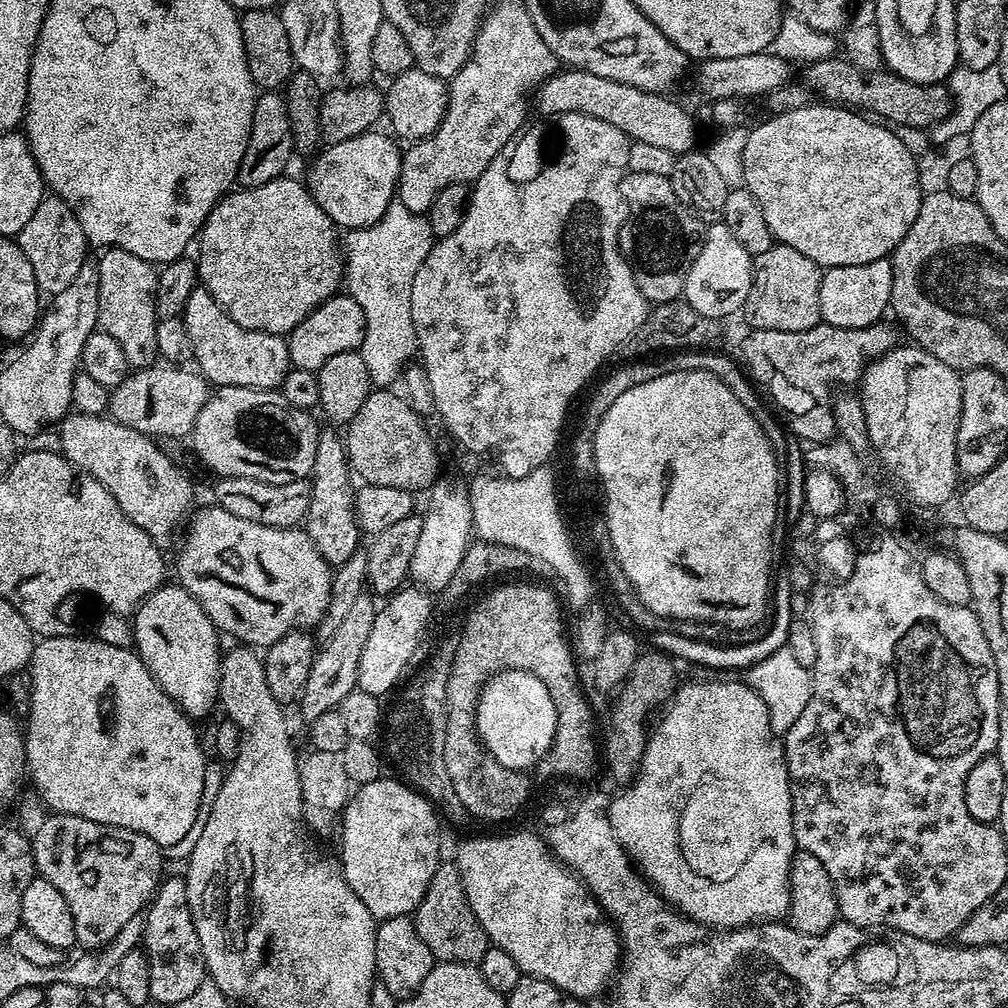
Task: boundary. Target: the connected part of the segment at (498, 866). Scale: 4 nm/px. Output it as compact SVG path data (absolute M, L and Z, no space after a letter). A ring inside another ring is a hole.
M508 832L505 836L472 836L469 840L464 840L460 844L460 849L456 852L454 863L458 874L462 874L462 886L466 890L466 898L470 902L470 910L478 918L482 930L487 934L489 941L495 947L506 950L514 962L518 962L521 973L534 978L546 978L565 997L575 998L577 1000L591 1001L592 996L600 996L604 991L609 991L614 977L622 964L622 945L620 934L615 924L604 914L603 908L592 896L592 891L585 886L584 881L572 871L571 868L564 867L559 860L552 854L552 849L544 843L543 835L532 832Z

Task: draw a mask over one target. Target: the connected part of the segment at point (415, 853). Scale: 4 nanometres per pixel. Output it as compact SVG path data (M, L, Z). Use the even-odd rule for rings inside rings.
M381 778L369 784L359 785L342 809L344 821L340 824L338 863L350 890L354 890L358 898L362 898L362 906L366 906L366 910L370 910L370 914L377 921L412 916L426 894L426 886L430 886L430 878L434 878L434 870L438 870L442 863L441 817L437 809L427 796L421 795L416 788L396 780Z

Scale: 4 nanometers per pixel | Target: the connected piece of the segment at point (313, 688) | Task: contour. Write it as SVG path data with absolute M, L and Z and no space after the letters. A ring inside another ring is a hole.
M371 595L354 598L354 606L346 613L342 626L338 626L338 630L334 630L334 634L330 634L330 638L319 645L310 666L310 678L306 678L306 686L298 697L300 712L305 716L305 721L310 722L331 708L339 709L342 698L346 698L346 694L358 687L358 658L362 658L362 646L366 646L366 638L370 638L370 629L374 627L377 611L377 601Z

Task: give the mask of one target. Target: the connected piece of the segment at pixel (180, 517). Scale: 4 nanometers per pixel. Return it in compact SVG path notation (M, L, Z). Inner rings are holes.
M75 410L69 411L60 420L58 433L60 436L59 451L75 468L80 469L87 476L94 477L98 482L102 482L102 486L106 486L106 490L110 490L114 502L118 502L118 506L122 506L122 514L126 514L126 518L130 518L130 522L134 522L134 526L146 530L146 534L150 534L150 538L155 544L161 546L167 545L167 540L174 539L173 541L175 541L177 539L182 525L189 519L190 513L193 511L192 484L188 481L189 473L179 464L174 463L160 449L159 443L153 437L142 434L130 426L122 426L107 415L91 416Z

